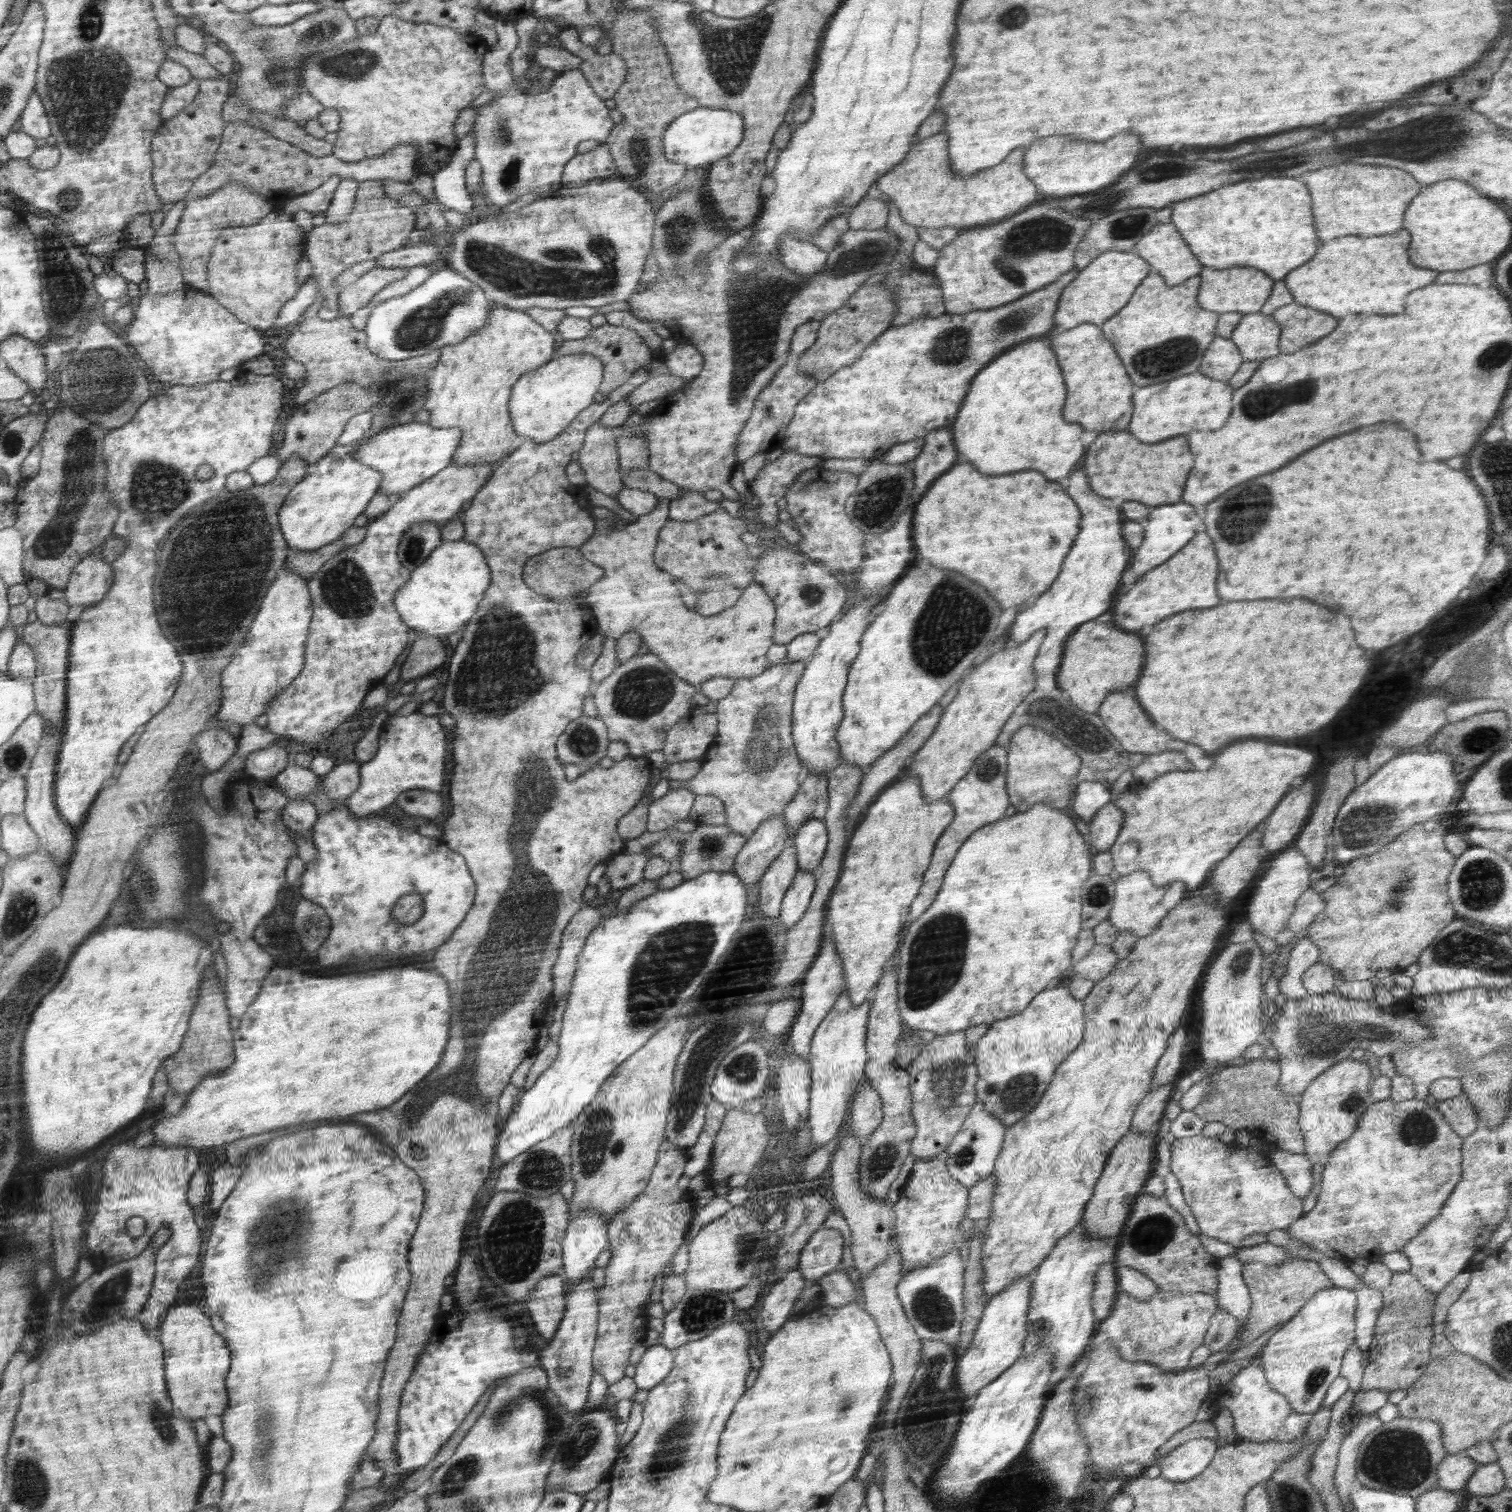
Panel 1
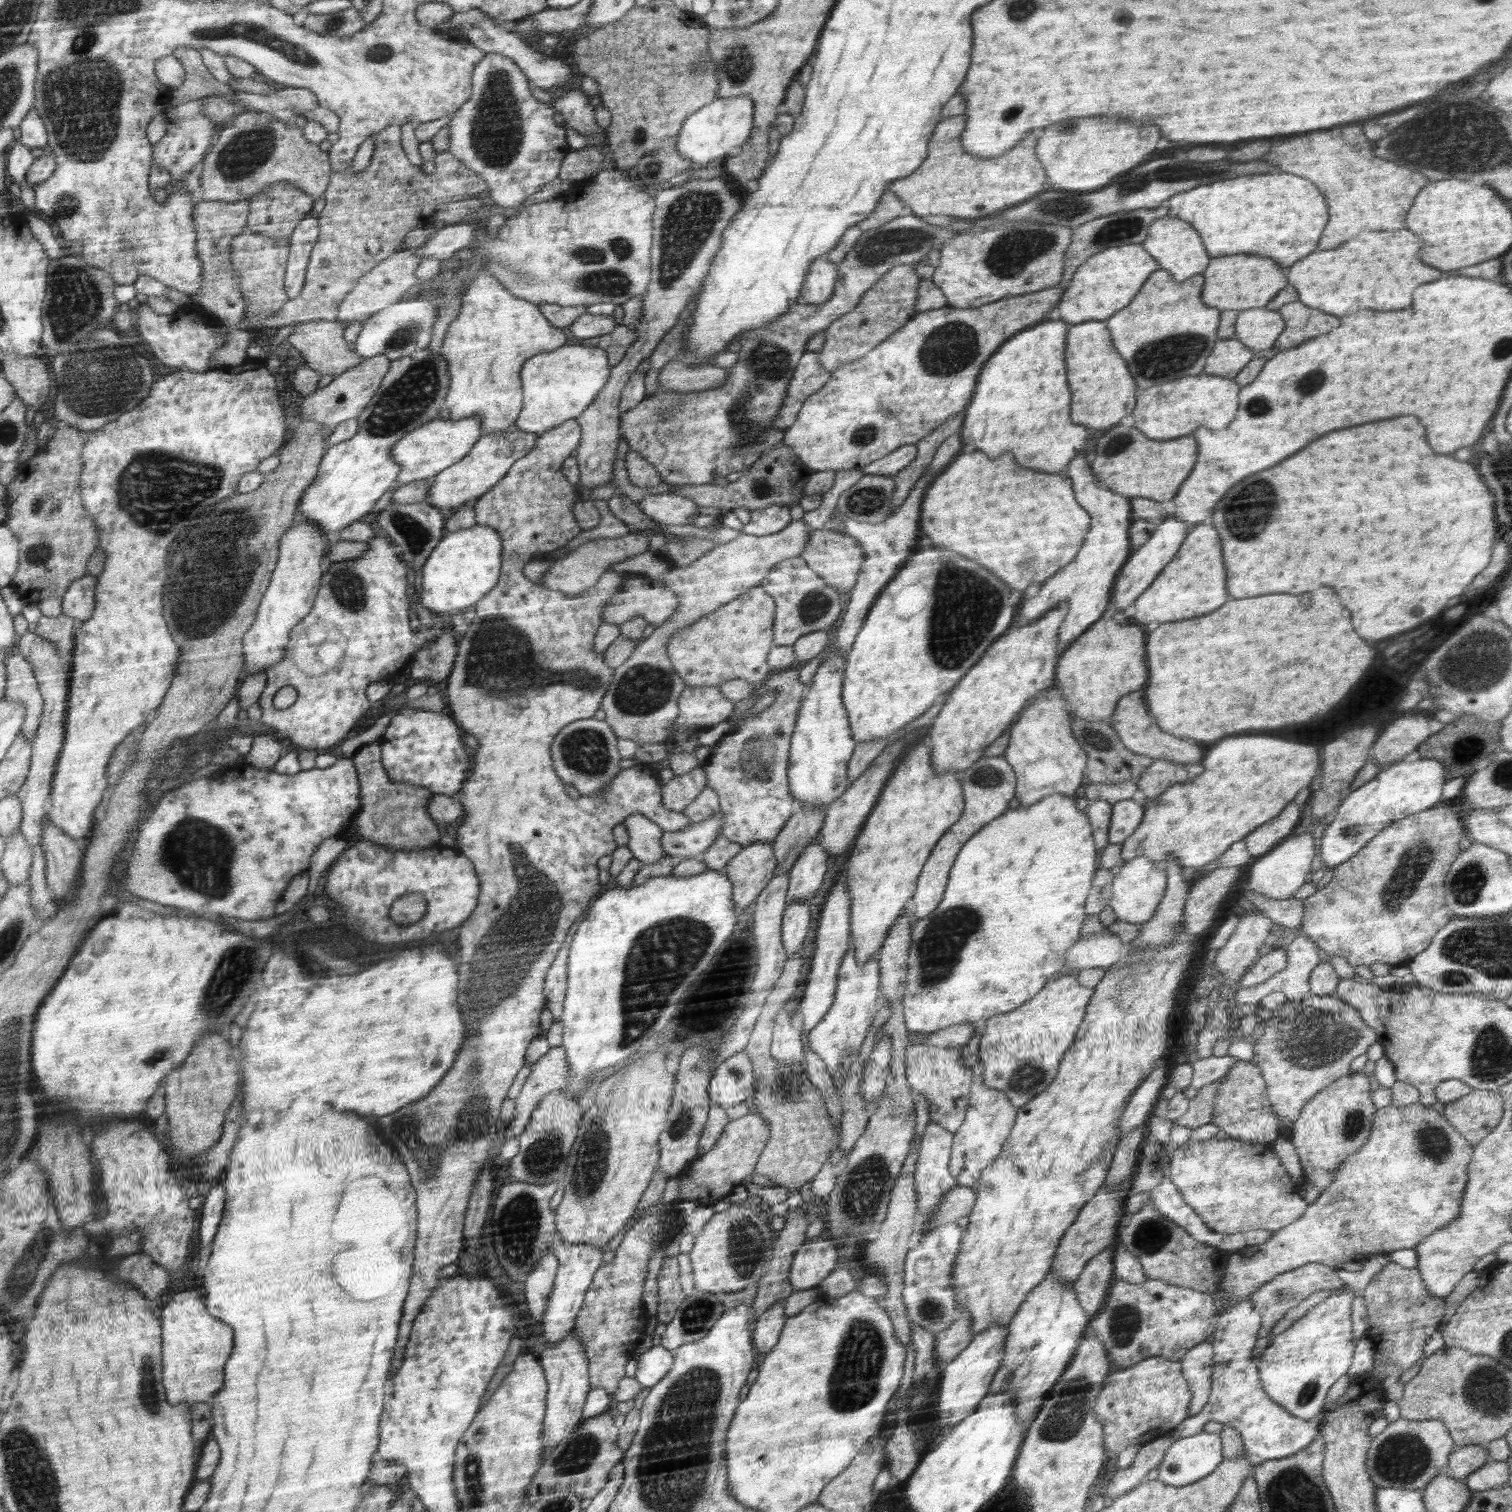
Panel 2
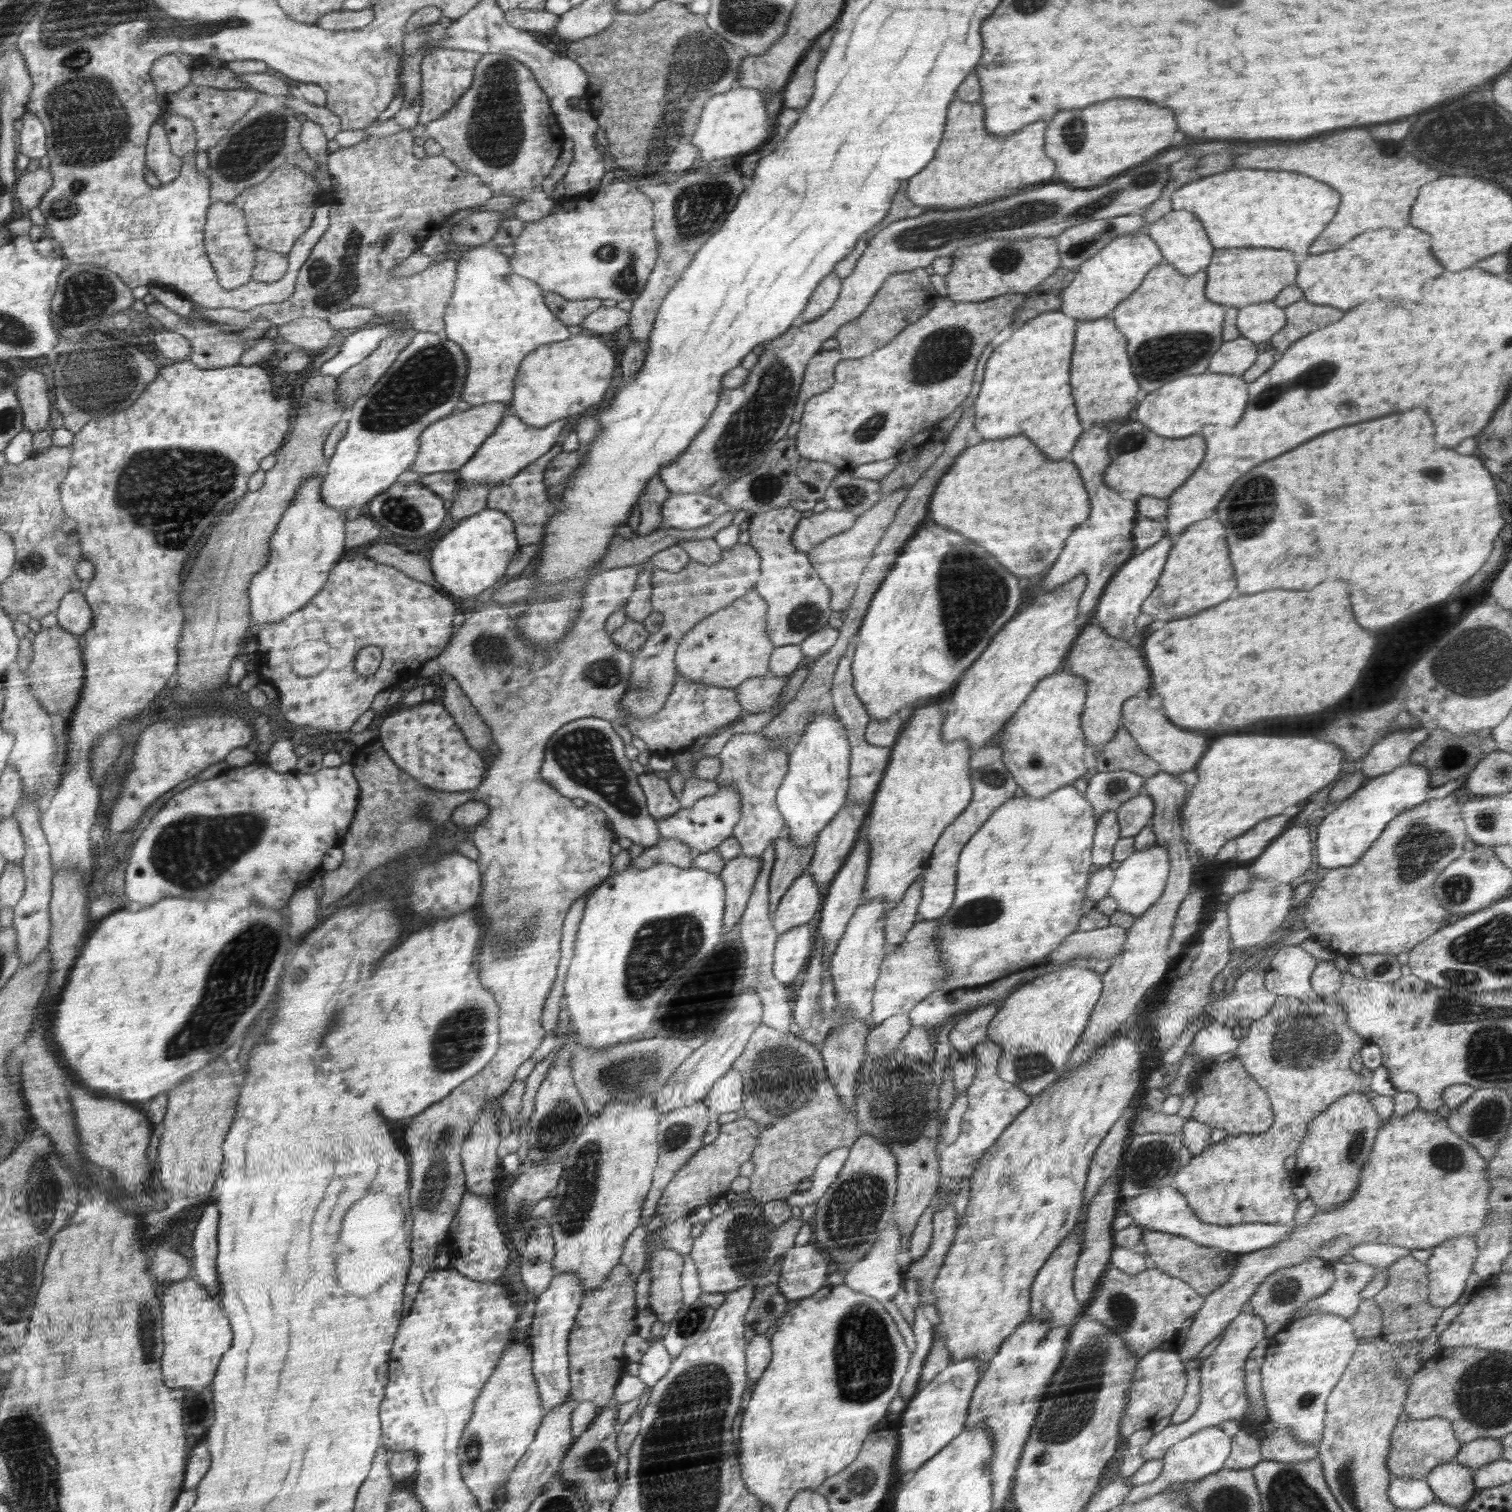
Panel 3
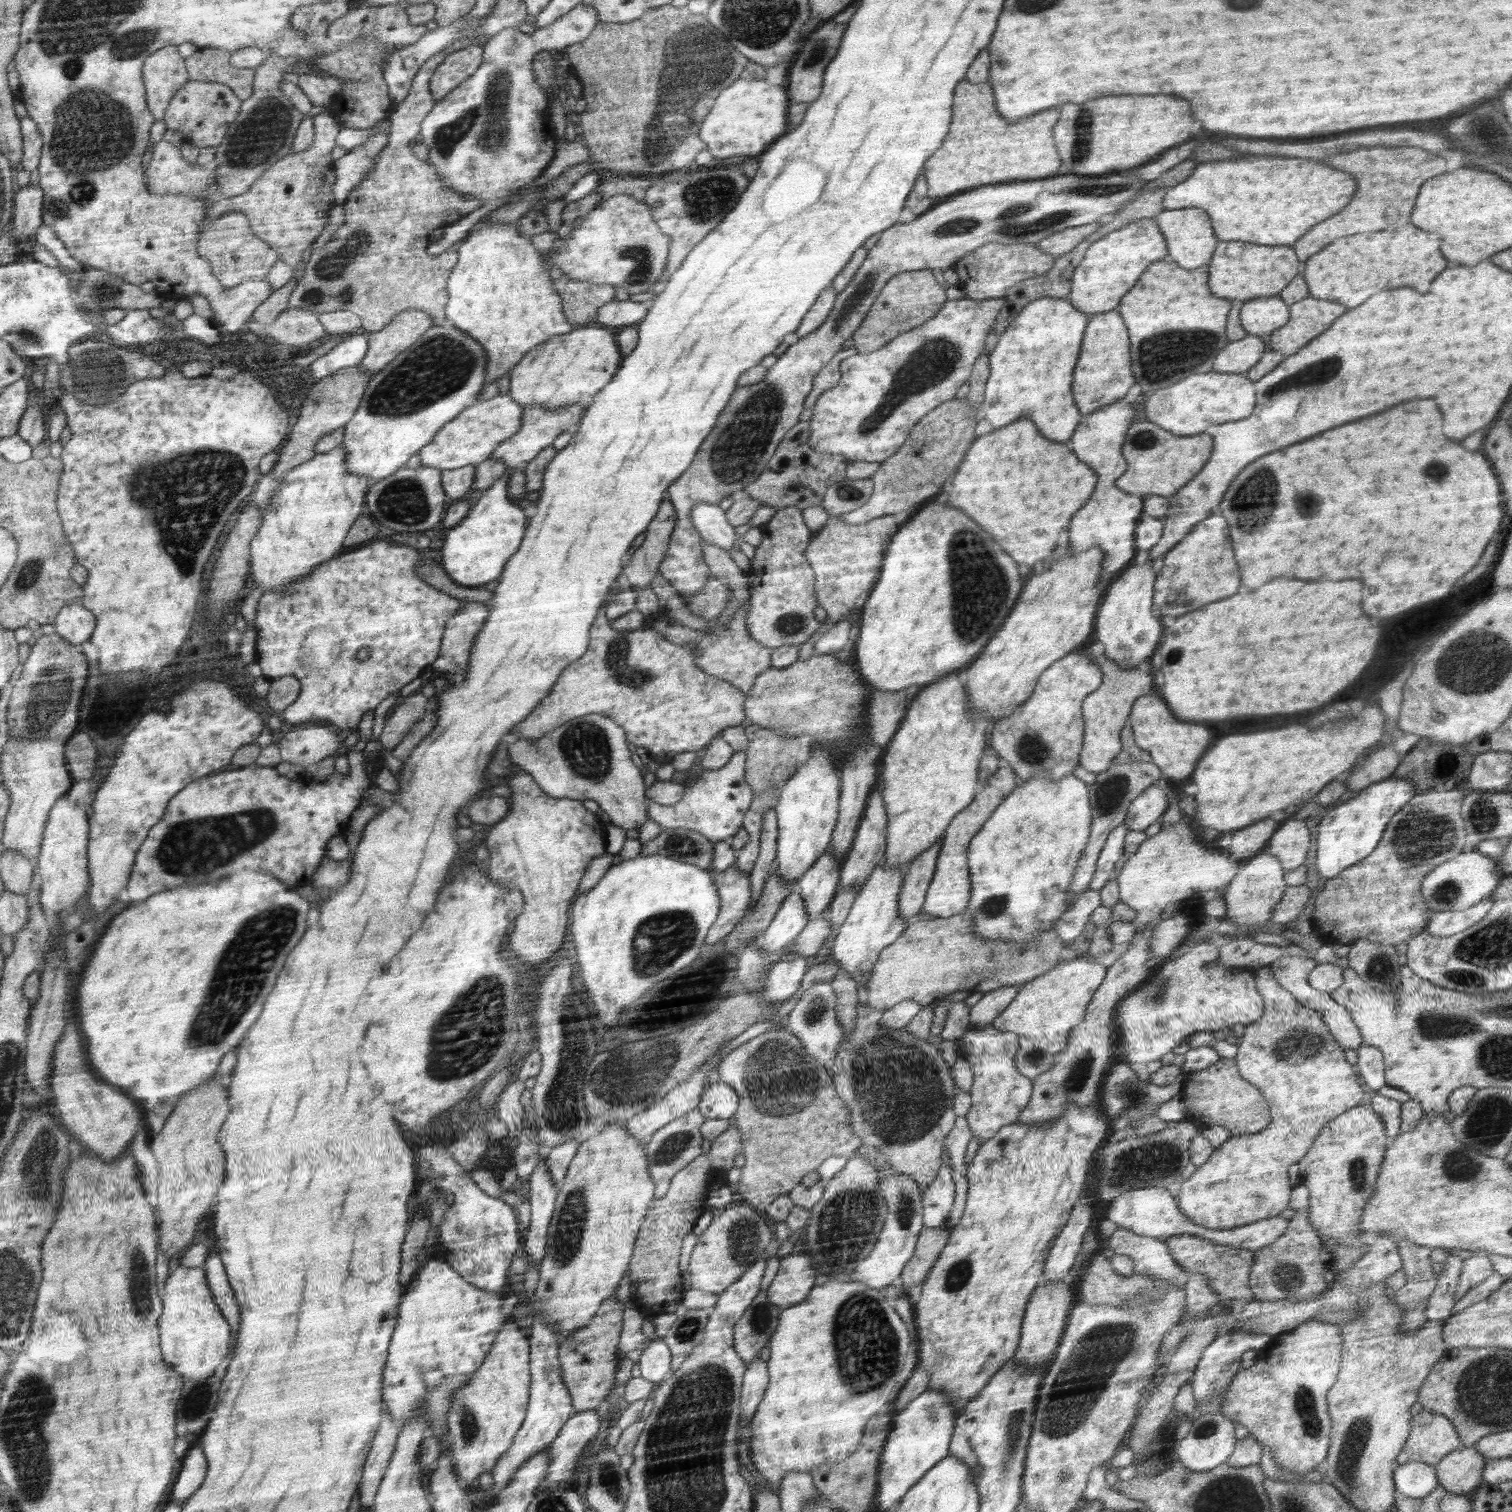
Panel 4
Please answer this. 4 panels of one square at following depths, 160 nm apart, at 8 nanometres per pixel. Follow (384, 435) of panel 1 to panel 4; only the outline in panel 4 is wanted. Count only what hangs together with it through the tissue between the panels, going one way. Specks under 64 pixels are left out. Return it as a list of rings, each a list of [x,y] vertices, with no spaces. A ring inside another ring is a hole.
[[[508,394],[472,403],[462,414],[441,428],[430,443],[419,451],[421,466],[432,466],[442,471],[484,462],[503,440],[519,432],[526,408]]]

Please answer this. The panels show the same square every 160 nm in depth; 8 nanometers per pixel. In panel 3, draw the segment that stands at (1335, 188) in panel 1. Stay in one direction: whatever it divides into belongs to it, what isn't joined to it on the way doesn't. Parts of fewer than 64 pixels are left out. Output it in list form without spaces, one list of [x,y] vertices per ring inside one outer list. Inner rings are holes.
[[[1350,128],[1340,130],[1338,134],[1318,138],[1318,140],[1306,140],[1290,146],[1266,146],[1266,148],[1254,148],[1244,156],[1238,156],[1234,160],[1234,168],[1256,168],[1256,170],[1288,170],[1288,172],[1302,172],[1306,176],[1318,178],[1322,182],[1328,182],[1332,188],[1340,192],[1340,210],[1332,218],[1332,222],[1326,226],[1326,230],[1316,238],[1316,242],[1310,246],[1310,254],[1322,254],[1330,252],[1332,248],[1340,248],[1340,244],[1346,244],[1354,236],[1358,236],[1364,230],[1370,228],[1404,228],[1410,218],[1410,206],[1420,192],[1420,186],[1424,186],[1438,178],[1433,168],[1418,162],[1412,156],[1406,156],[1401,148],[1396,148],[1397,143],[1372,140],[1372,136],[1366,130]]]

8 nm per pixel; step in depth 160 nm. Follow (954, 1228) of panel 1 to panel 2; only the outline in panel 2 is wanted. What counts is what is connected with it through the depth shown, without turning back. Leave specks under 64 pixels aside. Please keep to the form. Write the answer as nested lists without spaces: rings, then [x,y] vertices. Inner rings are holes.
[[[935,1120],[927,1124],[924,1130],[921,1150],[916,1164],[917,1168],[914,1174],[915,1188],[916,1191],[918,1191],[920,1215],[920,1222],[917,1229],[922,1230],[921,1232],[923,1232],[924,1228],[928,1227],[928,1223],[932,1220],[932,1215],[934,1215],[936,1208],[939,1207],[939,1201],[947,1192],[951,1191],[951,1188],[958,1185],[955,1177],[950,1173],[950,1160],[953,1145],[953,1132],[948,1132],[943,1125],[938,1124]]]

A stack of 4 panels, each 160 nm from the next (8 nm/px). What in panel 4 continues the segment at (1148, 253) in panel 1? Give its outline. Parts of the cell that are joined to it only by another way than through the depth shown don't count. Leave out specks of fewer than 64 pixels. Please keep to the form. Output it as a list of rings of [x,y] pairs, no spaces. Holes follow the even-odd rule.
[[[1201,208],[1165,210],[1155,216],[1155,221],[1164,235],[1168,259],[1185,270],[1195,270],[1210,263],[1219,240],[1216,238],[1207,212]]]

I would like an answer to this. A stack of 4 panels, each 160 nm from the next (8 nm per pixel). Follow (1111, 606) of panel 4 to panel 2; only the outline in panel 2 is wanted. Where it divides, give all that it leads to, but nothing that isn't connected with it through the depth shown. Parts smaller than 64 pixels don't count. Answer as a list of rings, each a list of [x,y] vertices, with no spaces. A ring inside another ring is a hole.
[[[1170,514],[1162,524],[1159,524],[1154,529],[1150,540],[1147,540],[1142,546],[1132,551],[1129,559],[1121,568],[1113,586],[1110,603],[1112,603],[1114,608],[1118,609],[1118,612],[1123,612],[1128,605],[1132,604],[1140,596],[1141,592],[1144,592],[1154,582],[1156,575],[1162,572],[1162,569],[1178,552],[1180,544],[1184,542],[1184,538],[1189,533],[1188,528],[1191,528],[1191,526],[1184,524],[1182,520],[1176,520],[1176,517]]]

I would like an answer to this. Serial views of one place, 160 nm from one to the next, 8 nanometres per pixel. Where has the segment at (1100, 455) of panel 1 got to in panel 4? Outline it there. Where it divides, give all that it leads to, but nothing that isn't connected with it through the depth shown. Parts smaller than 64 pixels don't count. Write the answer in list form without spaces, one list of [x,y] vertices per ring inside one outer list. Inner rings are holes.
[[[1150,421],[1132,423],[1126,431],[1122,445],[1123,457],[1127,460],[1127,469],[1115,480],[1115,485],[1124,492],[1145,498],[1151,495],[1170,497],[1200,472],[1208,462],[1213,449],[1212,436],[1200,433],[1190,436],[1178,436],[1164,432]]]

